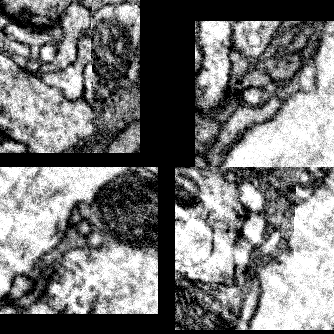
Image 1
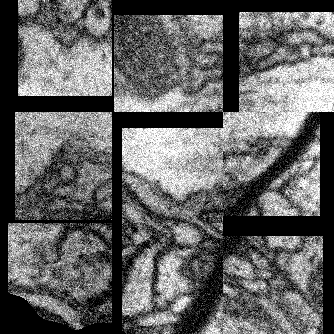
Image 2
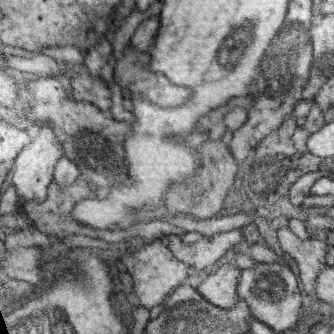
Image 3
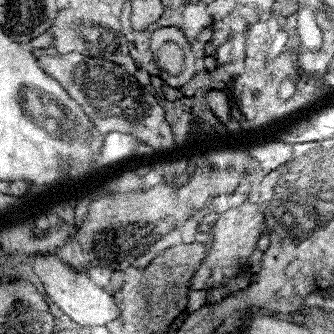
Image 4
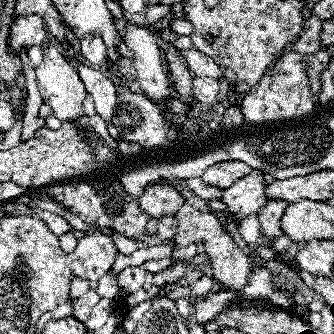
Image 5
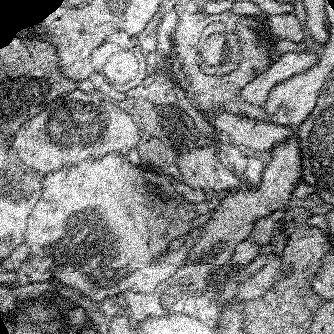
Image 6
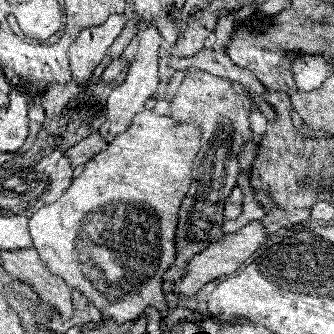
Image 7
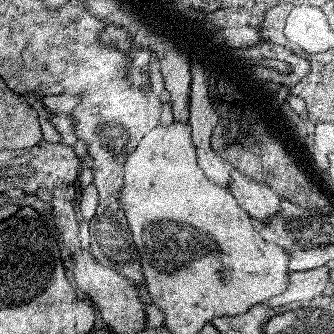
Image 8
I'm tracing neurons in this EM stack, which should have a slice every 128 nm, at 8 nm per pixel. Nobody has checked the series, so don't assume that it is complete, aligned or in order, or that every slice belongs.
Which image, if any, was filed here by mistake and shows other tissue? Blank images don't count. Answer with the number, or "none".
5

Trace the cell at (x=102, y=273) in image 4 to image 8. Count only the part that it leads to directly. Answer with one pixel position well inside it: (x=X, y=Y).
(x=89, y=198)

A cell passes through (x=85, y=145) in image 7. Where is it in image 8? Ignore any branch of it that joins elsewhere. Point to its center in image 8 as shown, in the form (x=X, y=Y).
(x=258, y=201)

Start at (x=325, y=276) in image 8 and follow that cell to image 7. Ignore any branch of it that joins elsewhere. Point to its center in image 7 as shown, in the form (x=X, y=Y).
(x=28, y=267)

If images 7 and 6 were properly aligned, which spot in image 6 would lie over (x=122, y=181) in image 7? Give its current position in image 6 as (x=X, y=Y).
(x=135, y=208)

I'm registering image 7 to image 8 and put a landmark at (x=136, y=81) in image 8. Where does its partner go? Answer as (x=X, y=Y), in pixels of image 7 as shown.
(x=216, y=67)

